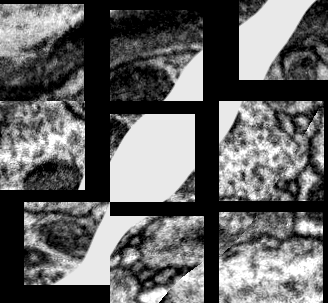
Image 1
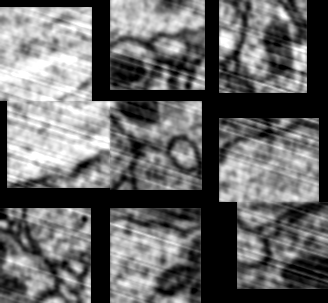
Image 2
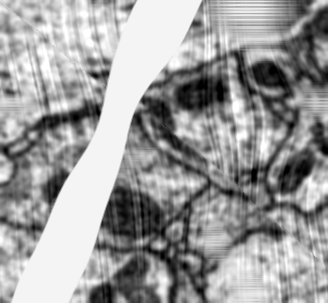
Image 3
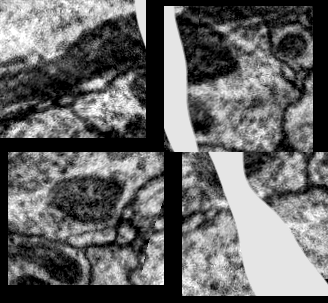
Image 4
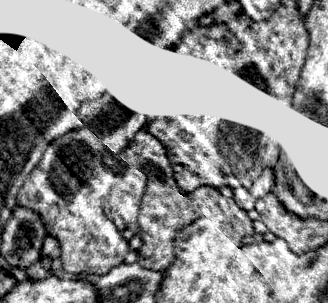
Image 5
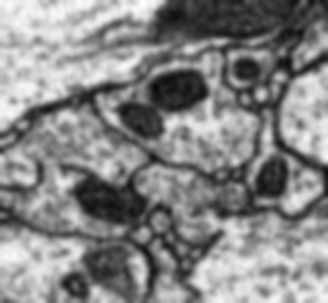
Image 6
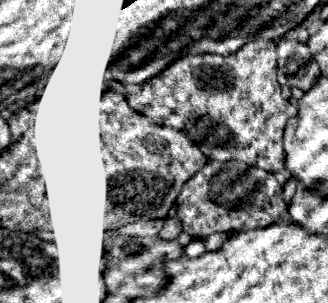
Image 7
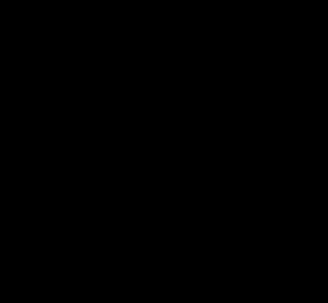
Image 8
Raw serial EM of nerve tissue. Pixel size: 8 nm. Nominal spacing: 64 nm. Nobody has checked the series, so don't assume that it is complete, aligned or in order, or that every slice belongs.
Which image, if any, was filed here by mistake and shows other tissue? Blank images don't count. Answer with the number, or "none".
none

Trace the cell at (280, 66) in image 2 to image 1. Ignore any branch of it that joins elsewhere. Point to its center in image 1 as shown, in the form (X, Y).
(317, 216)

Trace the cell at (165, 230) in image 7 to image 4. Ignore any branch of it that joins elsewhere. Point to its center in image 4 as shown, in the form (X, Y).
(127, 233)

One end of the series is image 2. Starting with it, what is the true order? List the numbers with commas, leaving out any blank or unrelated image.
2, 3, 6, 5, 1, 4, 7

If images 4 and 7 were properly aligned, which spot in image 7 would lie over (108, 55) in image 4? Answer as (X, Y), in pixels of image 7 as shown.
(163, 49)

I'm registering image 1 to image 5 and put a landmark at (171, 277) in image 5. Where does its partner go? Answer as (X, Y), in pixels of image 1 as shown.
(298, 240)

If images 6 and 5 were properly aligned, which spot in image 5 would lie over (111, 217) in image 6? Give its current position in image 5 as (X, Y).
(256, 145)

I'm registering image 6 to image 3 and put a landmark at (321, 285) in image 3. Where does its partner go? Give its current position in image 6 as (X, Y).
(314, 275)

